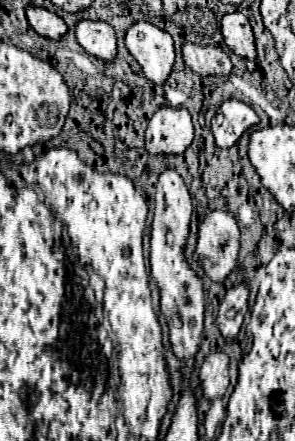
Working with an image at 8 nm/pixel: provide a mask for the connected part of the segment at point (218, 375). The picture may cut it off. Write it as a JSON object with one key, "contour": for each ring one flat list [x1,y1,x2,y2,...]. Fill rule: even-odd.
{"contour":[[214,351,204,357,200,371,198,371,198,379,202,385,202,397,206,401,224,397,230,385,230,377,228,377,230,365,228,363,230,363,230,357,224,351]]}

